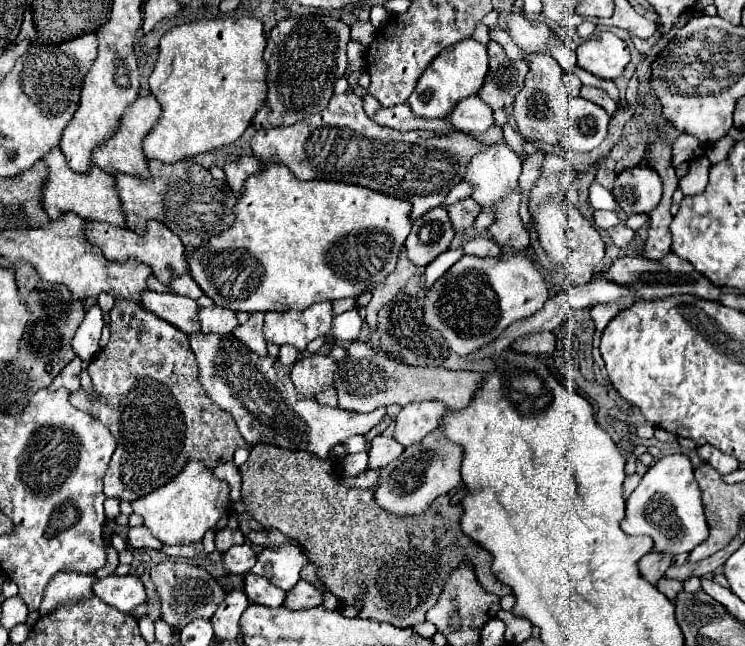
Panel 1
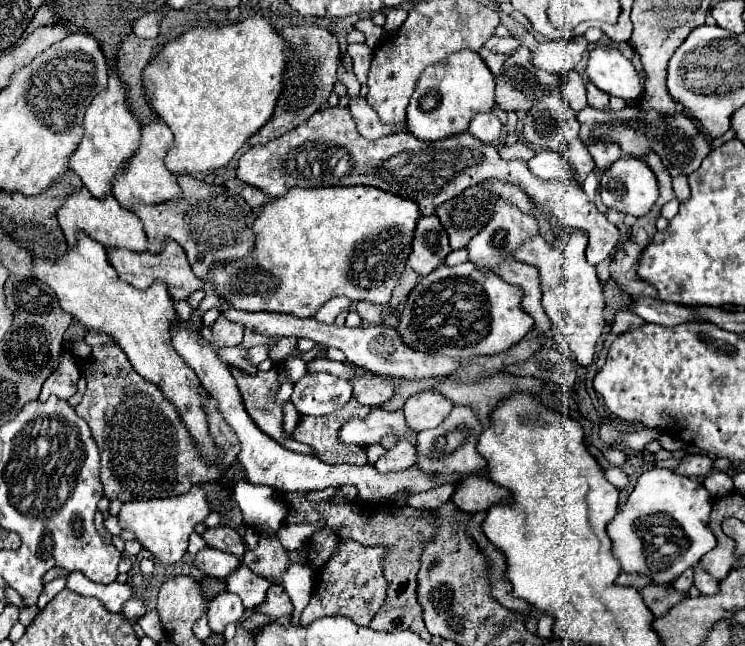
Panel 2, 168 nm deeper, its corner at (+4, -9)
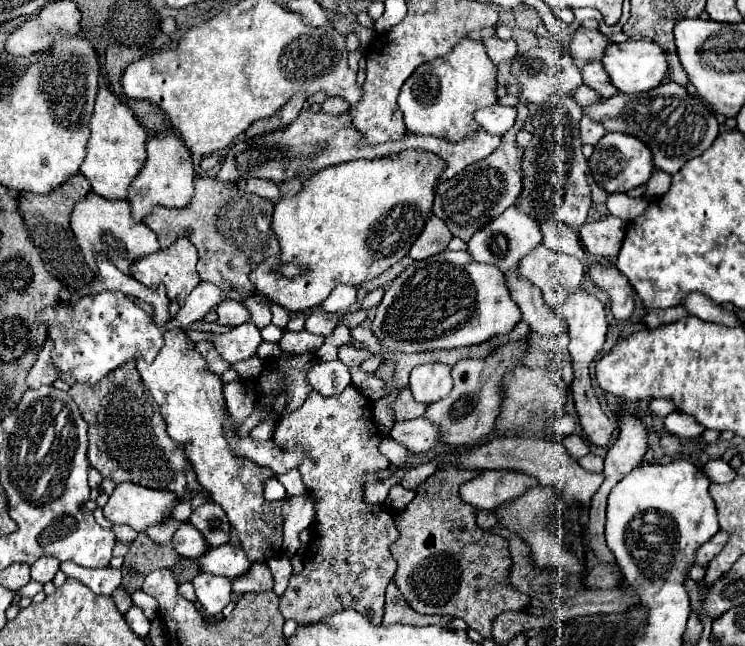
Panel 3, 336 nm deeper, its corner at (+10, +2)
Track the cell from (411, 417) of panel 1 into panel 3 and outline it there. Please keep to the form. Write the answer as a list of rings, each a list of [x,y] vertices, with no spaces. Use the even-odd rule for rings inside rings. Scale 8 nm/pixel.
[[[422,364],[410,372],[412,396],[422,404],[442,400],[452,390],[450,366],[446,364]]]

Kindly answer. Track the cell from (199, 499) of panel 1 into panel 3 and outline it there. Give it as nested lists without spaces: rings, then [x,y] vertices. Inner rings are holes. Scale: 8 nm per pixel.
[[[122,482],[104,506],[104,516],[112,524],[128,524],[138,532],[146,532],[150,526],[164,524],[168,512],[178,502],[180,498],[174,492]]]

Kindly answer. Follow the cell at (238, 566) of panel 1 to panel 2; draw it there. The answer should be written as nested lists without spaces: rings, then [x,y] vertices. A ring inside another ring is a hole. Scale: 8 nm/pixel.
[[[210,547],[200,549],[192,559],[200,571],[204,571],[210,577],[218,577],[218,579],[224,579],[230,571],[234,571],[240,565],[240,561],[234,555],[226,555]]]

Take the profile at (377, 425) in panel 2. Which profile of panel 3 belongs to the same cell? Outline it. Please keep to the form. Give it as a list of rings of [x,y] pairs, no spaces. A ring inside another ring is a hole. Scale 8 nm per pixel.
[[[408,388],[400,390],[394,404],[392,404],[392,412],[394,412],[394,420],[400,422],[400,420],[412,420],[412,418],[418,418],[422,416],[426,410],[426,404],[420,404],[412,398],[412,392],[408,392]]]

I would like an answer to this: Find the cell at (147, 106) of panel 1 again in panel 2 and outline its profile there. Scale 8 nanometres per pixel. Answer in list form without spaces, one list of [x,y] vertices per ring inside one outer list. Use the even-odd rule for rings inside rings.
[[[158,121],[158,123],[150,123],[150,127],[142,127],[142,145],[138,153],[134,155],[134,159],[130,159],[126,171],[114,179],[114,197],[120,201],[124,209],[132,211],[140,203],[154,205],[182,197],[178,175],[168,171],[168,167],[164,165],[166,151],[172,147],[172,143],[174,143],[174,135],[166,123]]]

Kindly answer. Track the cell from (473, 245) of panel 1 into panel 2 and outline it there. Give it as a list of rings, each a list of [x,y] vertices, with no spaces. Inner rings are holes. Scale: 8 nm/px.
[[[506,263],[506,267],[502,267],[502,271],[496,271],[506,283],[512,283],[512,285],[518,285],[522,287],[522,309],[534,319],[536,323],[536,329],[542,331],[544,337],[552,337],[552,327],[550,327],[550,321],[546,319],[546,313],[540,305],[540,297],[542,297],[542,291],[540,291],[540,283],[538,283],[538,271],[530,265],[524,265],[524,263]]]

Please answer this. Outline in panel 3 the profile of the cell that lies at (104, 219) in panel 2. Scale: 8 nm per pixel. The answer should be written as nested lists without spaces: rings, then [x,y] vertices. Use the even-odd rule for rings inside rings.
[[[90,192],[88,196],[80,198],[74,204],[74,210],[70,214],[70,228],[74,232],[76,244],[80,246],[82,254],[86,258],[86,264],[92,270],[96,270],[96,264],[94,264],[94,254],[96,252],[106,256],[124,274],[130,274],[128,268],[138,256],[158,252],[156,234],[146,224],[140,224],[140,222],[132,220],[128,202],[124,202],[124,200],[104,200],[102,196],[96,196],[94,192]]]

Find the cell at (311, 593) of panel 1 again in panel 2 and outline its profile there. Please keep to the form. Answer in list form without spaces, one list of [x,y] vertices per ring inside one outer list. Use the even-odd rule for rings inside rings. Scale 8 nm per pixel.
[[[272,585],[266,591],[264,603],[260,603],[258,607],[254,607],[254,611],[264,613],[264,615],[268,615],[274,621],[274,619],[278,619],[282,615],[292,617],[292,611],[294,609],[292,609],[292,603],[290,603],[290,597],[286,595],[286,591],[280,585]]]

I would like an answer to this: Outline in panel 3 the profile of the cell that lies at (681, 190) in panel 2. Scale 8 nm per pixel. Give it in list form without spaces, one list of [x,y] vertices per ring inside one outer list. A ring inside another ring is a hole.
[[[654,170],[652,178],[646,184],[646,198],[648,200],[654,200],[654,198],[664,196],[670,190],[670,184],[672,184],[672,176],[670,174],[660,172],[660,170]]]

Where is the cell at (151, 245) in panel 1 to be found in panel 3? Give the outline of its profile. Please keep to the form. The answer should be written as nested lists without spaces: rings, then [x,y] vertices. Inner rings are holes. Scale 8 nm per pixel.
[[[180,236],[180,238],[176,238],[176,244],[172,244],[172,248],[166,248],[166,250],[154,252],[152,256],[142,256],[140,260],[134,260],[130,274],[148,288],[156,288],[158,284],[164,284],[168,288],[168,298],[184,304],[188,294],[200,284],[200,278],[196,272],[196,262],[198,262],[196,248],[192,246],[192,242],[188,242],[184,236]]]

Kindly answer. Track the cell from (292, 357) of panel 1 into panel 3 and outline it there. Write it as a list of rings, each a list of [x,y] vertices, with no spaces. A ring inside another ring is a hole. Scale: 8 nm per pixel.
[[[318,312],[318,314],[312,314],[308,320],[306,320],[306,330],[312,332],[312,334],[318,334],[318,336],[330,336],[334,326],[336,326],[336,318],[330,318],[332,314],[328,312]]]

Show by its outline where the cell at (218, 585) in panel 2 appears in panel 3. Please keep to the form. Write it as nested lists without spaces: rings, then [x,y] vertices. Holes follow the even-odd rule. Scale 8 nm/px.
[[[180,558],[178,564],[172,568],[176,580],[180,582],[190,582],[200,574],[200,566],[196,560],[188,560],[188,558]]]

